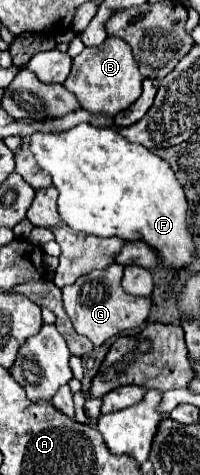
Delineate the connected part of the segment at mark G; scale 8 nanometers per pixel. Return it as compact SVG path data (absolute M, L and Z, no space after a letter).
M110 264L104 270L92 270L84 276L80 276L72 286L66 286L62 290L64 294L64 310L68 312L72 326L78 334L86 336L94 346L104 344L108 338L122 334L124 330L138 328L144 324L150 316L152 308L152 298L138 298L130 296L122 290L120 280L122 280L122 268L120 264Z

